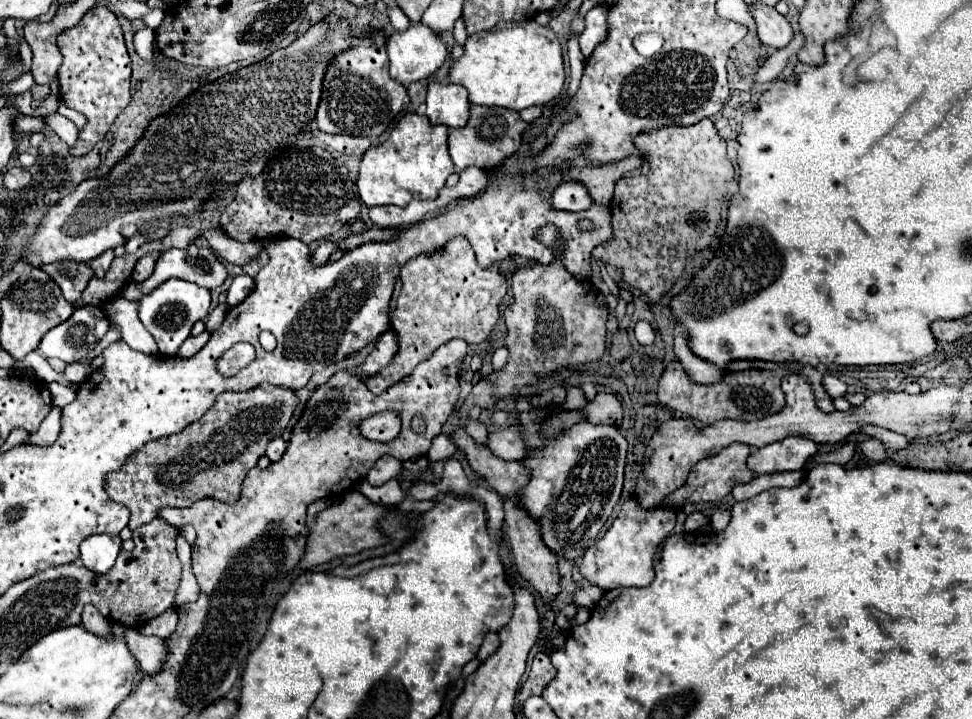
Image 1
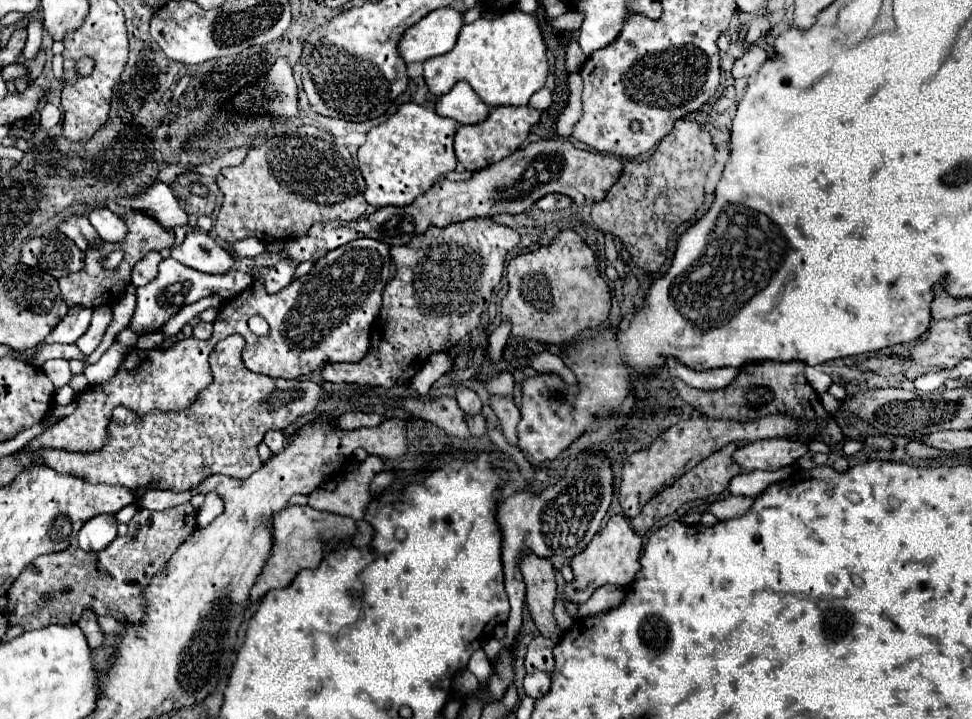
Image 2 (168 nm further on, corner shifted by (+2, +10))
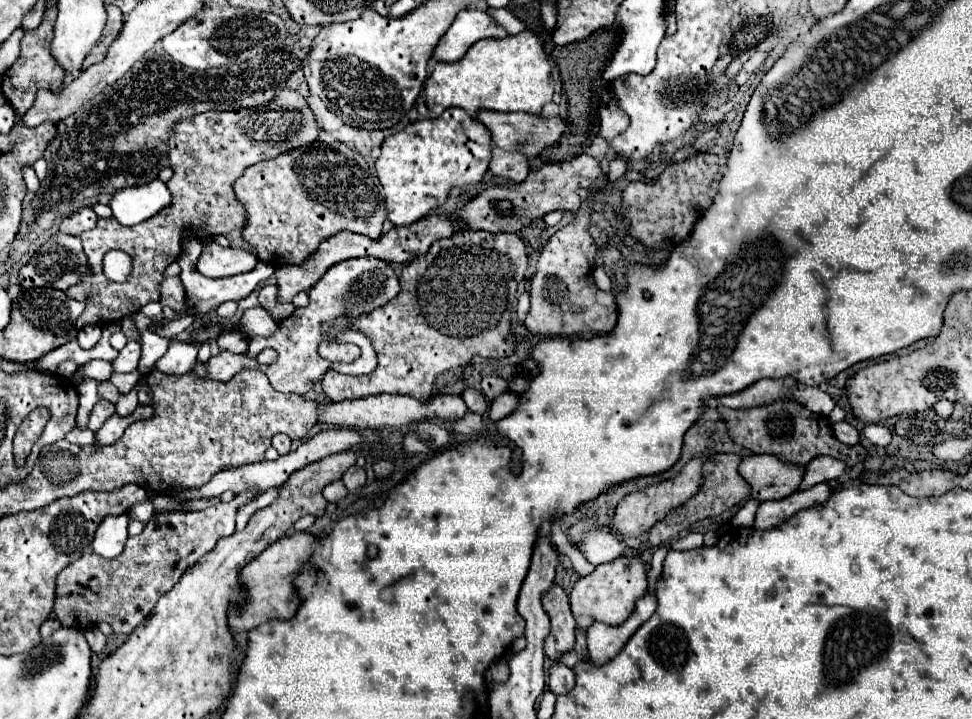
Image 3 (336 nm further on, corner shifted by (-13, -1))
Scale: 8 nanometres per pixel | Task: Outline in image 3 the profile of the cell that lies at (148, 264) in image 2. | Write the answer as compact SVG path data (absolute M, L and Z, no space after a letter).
M166 277L160 285L160 293L162 293L162 299L160 299L162 305L168 305L178 313L188 311L188 307L184 305L184 285L180 285L178 277Z

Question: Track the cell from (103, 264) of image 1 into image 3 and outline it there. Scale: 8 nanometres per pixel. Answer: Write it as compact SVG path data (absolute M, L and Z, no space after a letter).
M90 207L78 209L78 211L74 211L70 217L66 217L66 219L60 223L60 231L66 233L66 235L82 235L84 231L94 229L96 219L98 219L98 217L96 217L96 213L94 213Z

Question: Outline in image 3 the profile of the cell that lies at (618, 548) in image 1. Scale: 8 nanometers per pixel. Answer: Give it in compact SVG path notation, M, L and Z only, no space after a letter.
M620 557L614 563L596 567L594 573L578 579L570 593L570 605L572 605L572 615L576 619L576 625L588 629L594 621L606 625L624 623L628 615L634 611L634 603L646 593L646 589L648 589L648 581L640 557L632 557L632 559Z

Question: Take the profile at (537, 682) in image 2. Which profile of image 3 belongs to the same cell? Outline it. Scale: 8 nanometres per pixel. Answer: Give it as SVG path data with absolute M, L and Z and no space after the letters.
M556 663L552 665L550 669L550 679L548 679L548 689L556 695L562 695L562 693L568 693L574 689L574 671L562 663Z

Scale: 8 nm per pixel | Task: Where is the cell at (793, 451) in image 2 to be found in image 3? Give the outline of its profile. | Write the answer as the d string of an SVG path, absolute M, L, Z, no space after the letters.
M748 455L740 463L740 473L752 487L752 499L764 503L796 493L804 469L772 455Z

